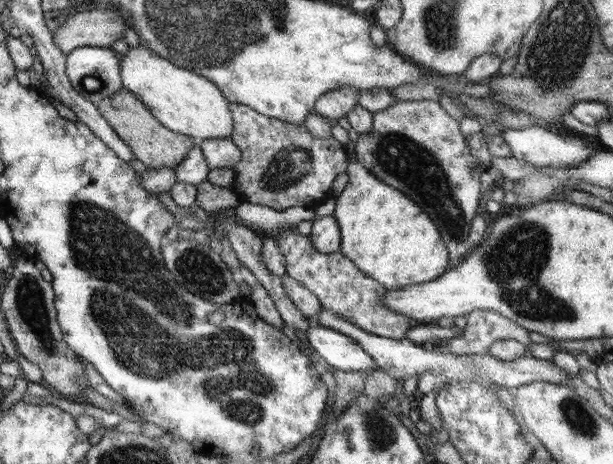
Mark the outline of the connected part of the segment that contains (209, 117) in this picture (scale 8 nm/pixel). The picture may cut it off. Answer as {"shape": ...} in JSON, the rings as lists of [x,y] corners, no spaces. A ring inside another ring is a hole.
{"shape":[[[145,45],[130,48],[128,53],[120,56],[120,77],[123,89],[130,91],[145,102],[153,117],[167,129],[173,130],[174,133],[188,135],[197,141],[224,139],[233,135],[234,121],[232,110],[229,108],[231,102],[225,97],[222,90],[214,85],[214,82],[202,77],[201,74],[193,73],[192,70],[176,66]]]}

